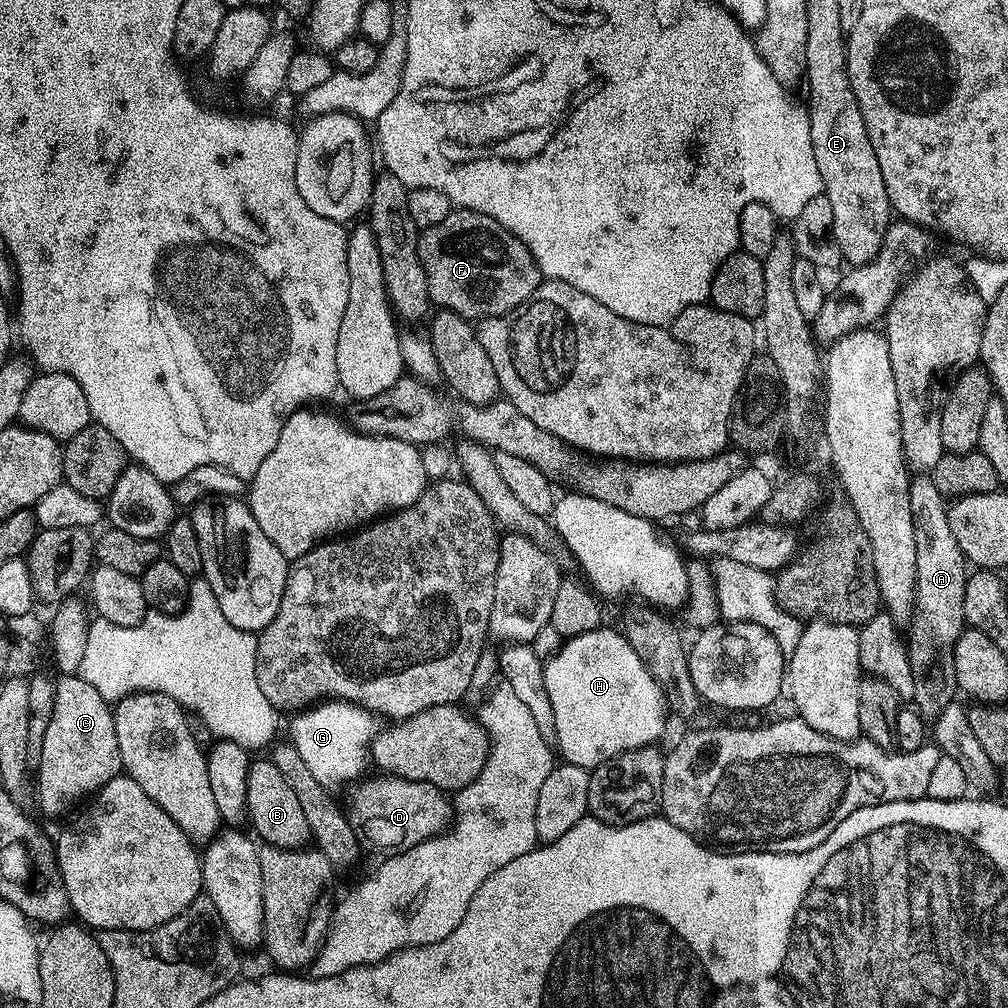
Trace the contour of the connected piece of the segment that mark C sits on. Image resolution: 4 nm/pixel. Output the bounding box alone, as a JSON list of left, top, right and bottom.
[36,675,123,816]

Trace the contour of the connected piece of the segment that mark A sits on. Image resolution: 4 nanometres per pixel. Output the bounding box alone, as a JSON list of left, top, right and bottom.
[907,475,970,722]

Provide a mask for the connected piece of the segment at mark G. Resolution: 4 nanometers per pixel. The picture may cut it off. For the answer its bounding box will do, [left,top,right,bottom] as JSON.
[290,700,374,786]

